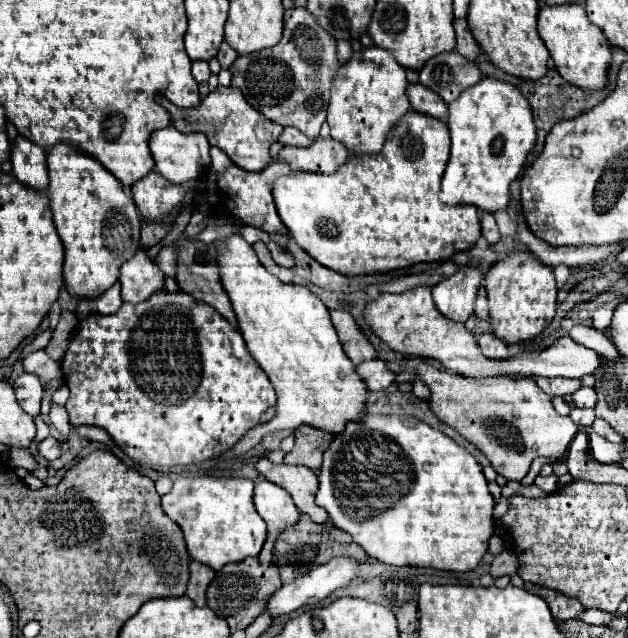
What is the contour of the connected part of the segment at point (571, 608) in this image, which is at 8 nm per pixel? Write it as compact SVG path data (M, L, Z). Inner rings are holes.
M532 584L532 592L546 600L546 604L550 606L550 610L558 622L564 622L564 618L578 618L584 612L584 606L576 598L568 598L566 594L560 594L558 590L550 590L550 588Z

